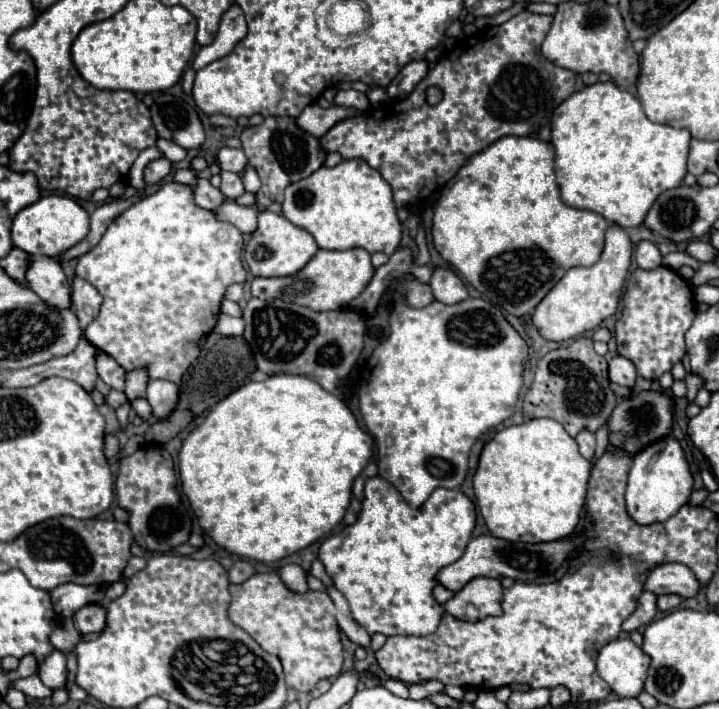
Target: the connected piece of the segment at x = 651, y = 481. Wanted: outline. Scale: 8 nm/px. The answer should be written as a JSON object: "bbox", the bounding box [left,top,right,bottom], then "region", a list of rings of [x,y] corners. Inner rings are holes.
{"bbox":[625,435,693,525],"region":[[[667,435],[665,439],[657,439],[657,443],[649,443],[645,451],[639,451],[635,455],[633,467],[629,471],[627,491],[625,491],[627,511],[641,525],[665,521],[689,501],[691,491],[693,491],[693,475],[685,459],[685,453],[679,441]]]}

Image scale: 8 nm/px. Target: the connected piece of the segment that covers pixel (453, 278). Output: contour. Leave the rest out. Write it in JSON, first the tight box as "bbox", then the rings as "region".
{"bbox":[429,267,469,305],"region":[[[435,267],[429,285],[433,289],[435,299],[445,305],[453,305],[453,303],[459,303],[469,297],[467,287],[461,281],[461,277],[447,267]]]}

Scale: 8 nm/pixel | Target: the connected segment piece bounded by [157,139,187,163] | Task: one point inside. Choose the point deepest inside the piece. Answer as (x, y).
(170, 150)

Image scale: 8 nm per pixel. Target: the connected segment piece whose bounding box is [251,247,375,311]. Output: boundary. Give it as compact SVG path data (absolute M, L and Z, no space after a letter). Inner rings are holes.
M361 247L347 249L347 251L319 251L297 275L291 277L275 277L275 279L263 279L257 277L251 283L253 297L257 299L283 299L289 303L305 305L313 311L333 311L349 305L367 285L373 277L375 267L371 265L371 253L367 253Z

